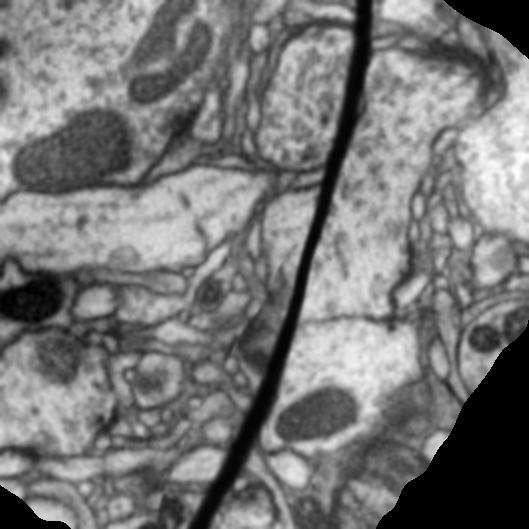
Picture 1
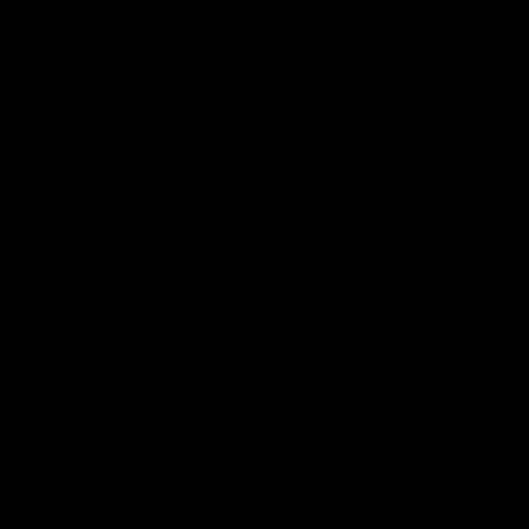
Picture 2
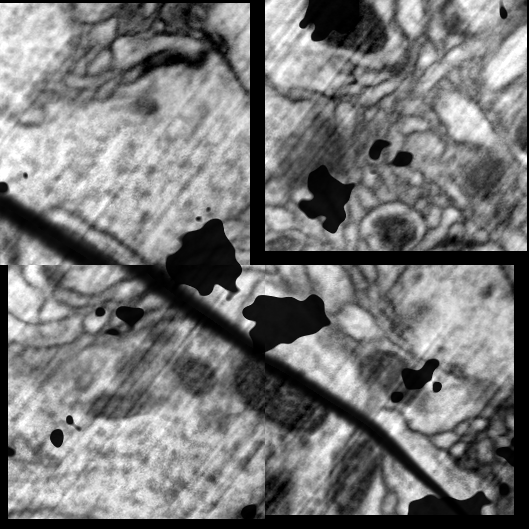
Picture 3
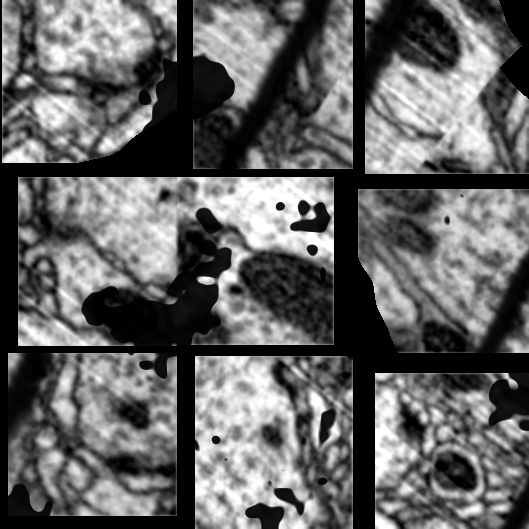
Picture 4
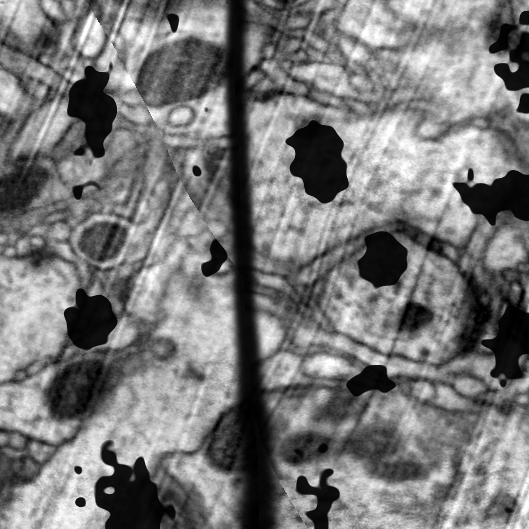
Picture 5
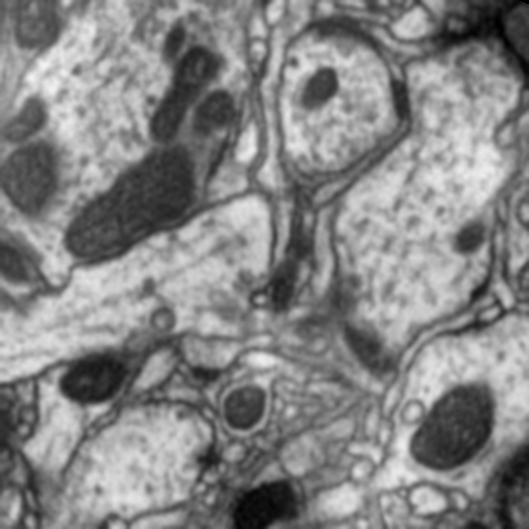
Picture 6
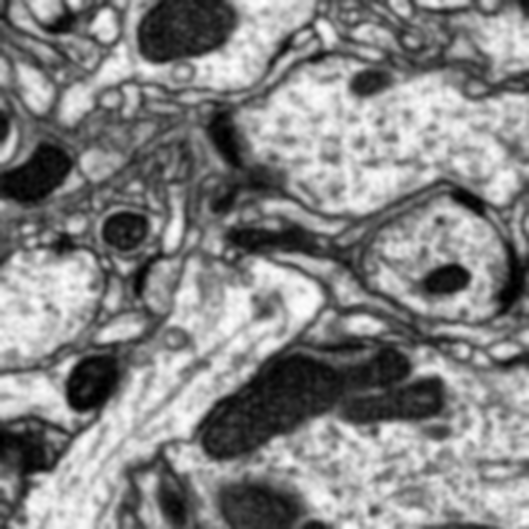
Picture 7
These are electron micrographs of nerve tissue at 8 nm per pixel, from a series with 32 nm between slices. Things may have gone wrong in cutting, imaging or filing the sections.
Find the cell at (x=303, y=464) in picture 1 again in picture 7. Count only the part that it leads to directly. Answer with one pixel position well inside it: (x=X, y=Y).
(x=103, y=26)

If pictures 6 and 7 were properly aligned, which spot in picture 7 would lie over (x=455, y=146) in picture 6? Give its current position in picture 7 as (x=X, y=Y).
(x=445, y=132)

